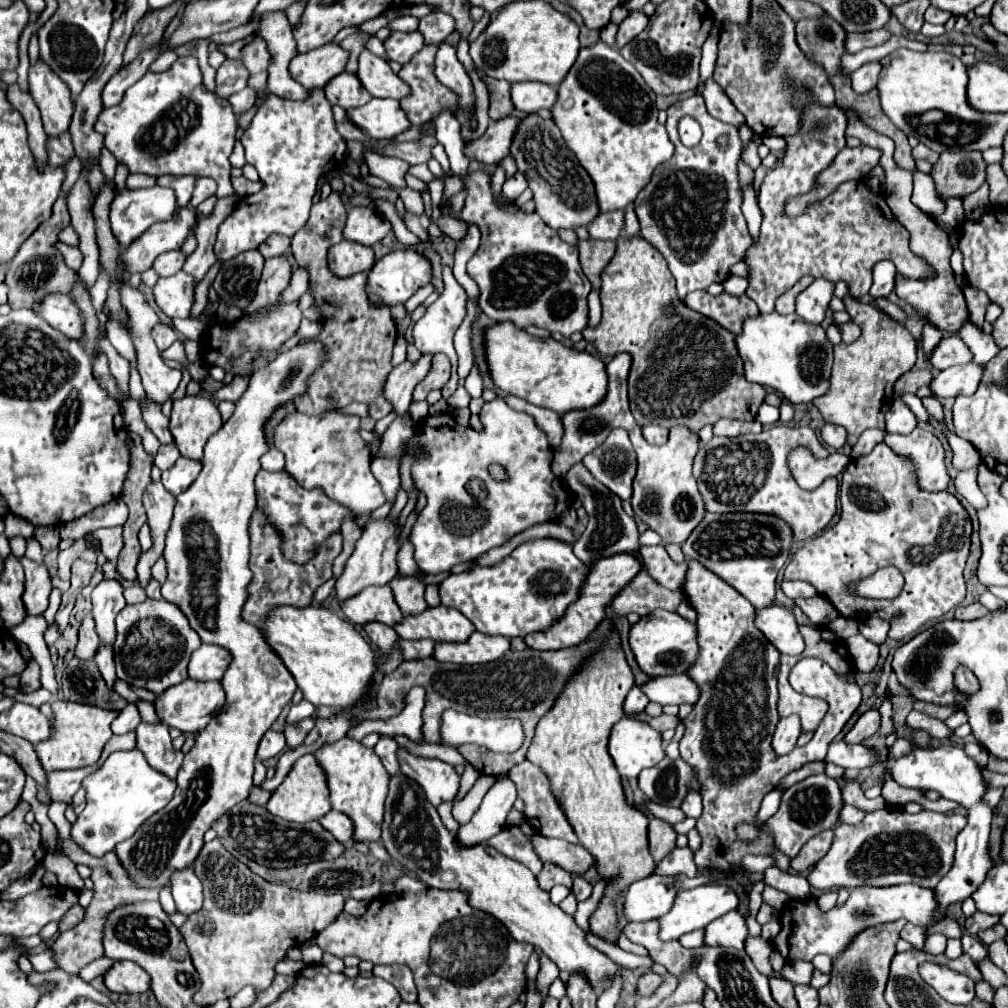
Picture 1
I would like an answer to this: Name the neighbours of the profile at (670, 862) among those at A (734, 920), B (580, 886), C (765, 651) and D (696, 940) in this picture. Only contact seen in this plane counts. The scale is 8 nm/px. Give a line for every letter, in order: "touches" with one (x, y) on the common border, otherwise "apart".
A: apart
B: apart
C: touches (694, 861)
D: apart

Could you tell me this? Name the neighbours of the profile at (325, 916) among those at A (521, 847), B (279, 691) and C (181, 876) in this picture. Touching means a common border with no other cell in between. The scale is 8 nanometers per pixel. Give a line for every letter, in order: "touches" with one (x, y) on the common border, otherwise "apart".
A: apart
B: touches (197, 853)
C: touches (202, 890)

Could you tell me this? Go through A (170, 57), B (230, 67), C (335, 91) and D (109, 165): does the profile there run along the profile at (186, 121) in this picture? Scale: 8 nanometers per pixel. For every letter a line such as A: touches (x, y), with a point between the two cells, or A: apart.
A: touches (165, 70)
B: touches (219, 97)
C: apart
D: touches (112, 154)

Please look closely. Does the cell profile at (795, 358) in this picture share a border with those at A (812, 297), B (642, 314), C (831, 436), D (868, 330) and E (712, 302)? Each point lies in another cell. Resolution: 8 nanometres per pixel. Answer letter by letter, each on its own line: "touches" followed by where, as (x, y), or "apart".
A: touches (805, 320)
B: touches (743, 368)
C: apart
D: touches (828, 379)
E: touches (743, 320)

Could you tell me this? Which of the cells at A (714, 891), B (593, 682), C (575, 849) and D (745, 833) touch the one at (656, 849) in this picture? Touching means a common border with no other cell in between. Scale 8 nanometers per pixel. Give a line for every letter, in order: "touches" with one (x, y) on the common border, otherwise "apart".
A: apart
B: touches (648, 844)
C: apart
D: apart

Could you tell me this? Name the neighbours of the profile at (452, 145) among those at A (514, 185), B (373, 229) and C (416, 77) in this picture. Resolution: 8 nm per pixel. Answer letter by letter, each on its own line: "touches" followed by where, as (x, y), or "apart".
A: apart
B: apart
C: touches (440, 110)

